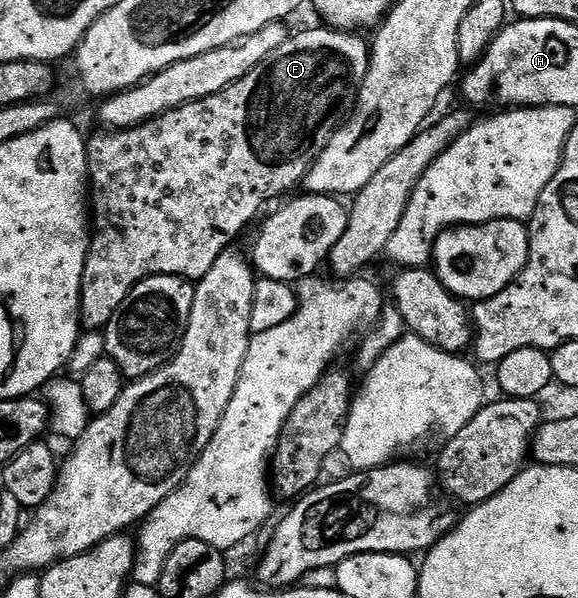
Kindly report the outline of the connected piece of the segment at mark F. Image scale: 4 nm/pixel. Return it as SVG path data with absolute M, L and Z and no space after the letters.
M302 30L295 33L264 64L256 64L248 76L236 80L228 88L208 96L204 100L196 100L176 108L172 112L164 112L147 122L141 122L139 126L133 126L127 130L110 130L102 132L106 134L89 135L86 144L86 168L88 182L92 187L92 237L90 239L90 251L86 257L86 267L82 277L82 295L80 296L80 312L82 313L82 325L87 331L105 331L106 326L112 320L114 313L124 304L124 300L132 292L136 284L140 284L146 278L157 274L175 274L178 278L197 280L202 278L220 260L224 251L235 245L238 233L269 204L273 198L281 196L285 190L293 186L301 187L306 180L306 173L312 168L312 164L324 152L328 140L338 131L339 126L350 117L355 104L358 102L358 93L368 76L370 67L371 47L354 32L345 30Z

